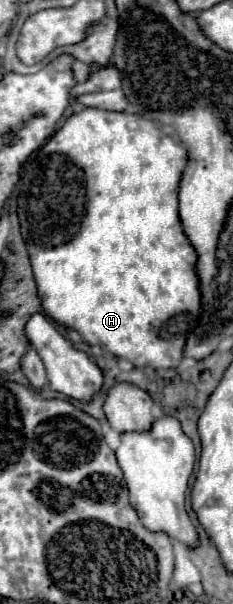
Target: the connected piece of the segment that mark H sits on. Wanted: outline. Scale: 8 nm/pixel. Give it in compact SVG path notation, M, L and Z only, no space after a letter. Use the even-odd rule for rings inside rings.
M84 109L80 113L74 113L66 119L62 129L48 139L48 143L38 149L22 169L22 181L20 181L20 197L18 197L18 217L20 217L20 229L22 237L26 241L32 271L36 275L38 295L42 299L44 311L58 323L66 327L74 327L82 339L88 345L98 345L112 353L114 357L122 357L132 361L134 367L154 367L154 369L168 369L178 367L182 361L182 351L186 345L186 333L190 331L190 321L200 317L202 311L202 291L200 291L200 279L196 273L198 253L190 245L182 223L178 215L178 183L182 177L182 171L186 167L188 153L186 147L176 143L170 135L164 135L152 121L142 119L140 115L130 113L112 113L104 109ZM182 315L186 317L184 323L170 325L170 319Z

